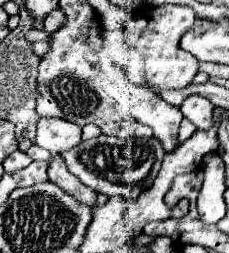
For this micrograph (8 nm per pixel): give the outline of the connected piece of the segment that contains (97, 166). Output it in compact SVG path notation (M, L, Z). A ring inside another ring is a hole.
M99 135L95 139L89 141L81 141L75 149L69 149L67 153L61 153L65 159L67 169L79 177L79 181L83 181L87 187L91 187L97 193L105 193L109 197L113 195L123 195L127 199L137 197L143 189L147 189L147 185L151 185L151 181L155 179L155 173L159 171L159 165L163 161L165 149L161 145L159 139L149 137L149 139L119 139L119 137L109 137L109 135ZM143 167L143 179L139 181L107 181L105 173L113 171L113 173L129 173L133 169Z

